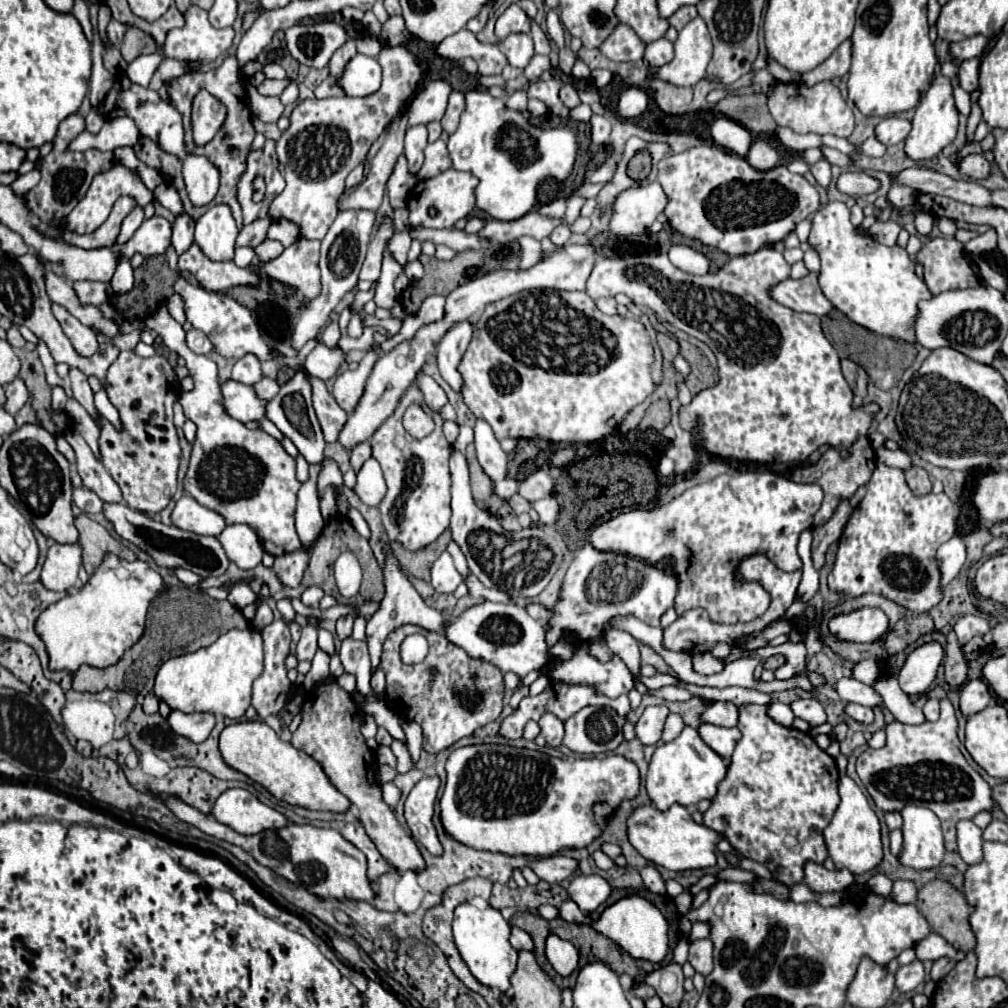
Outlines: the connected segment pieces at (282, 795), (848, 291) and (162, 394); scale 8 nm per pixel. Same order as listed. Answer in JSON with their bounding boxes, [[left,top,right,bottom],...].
[[219,720,351,812],[809,202,933,342],[99,329,181,514]]

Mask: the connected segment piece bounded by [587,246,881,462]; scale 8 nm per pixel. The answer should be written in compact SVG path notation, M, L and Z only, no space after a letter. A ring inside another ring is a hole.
M771 246L735 256L719 272L705 276L681 272L669 262L667 254L597 258L587 280L587 294L591 298L625 294L633 304L653 310L661 320L695 336L715 352L719 360L719 384L701 390L693 396L691 404L679 410L681 428L687 432L697 430L709 454L747 462L801 462L823 444L847 452L859 436L869 434L881 408L875 402L853 408L853 392L841 374L839 354L823 336L817 316L795 312L769 298L767 288L789 278L789 270L791 266L783 254Z

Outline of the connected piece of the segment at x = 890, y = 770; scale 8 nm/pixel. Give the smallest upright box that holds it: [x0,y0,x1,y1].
[857,698,993,850]

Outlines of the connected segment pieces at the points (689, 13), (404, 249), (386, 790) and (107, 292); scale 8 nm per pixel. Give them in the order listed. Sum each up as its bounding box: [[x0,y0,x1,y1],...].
[[669,6,699,30],[387,230,411,266],[381,782,401,808],[73,282,113,304]]

